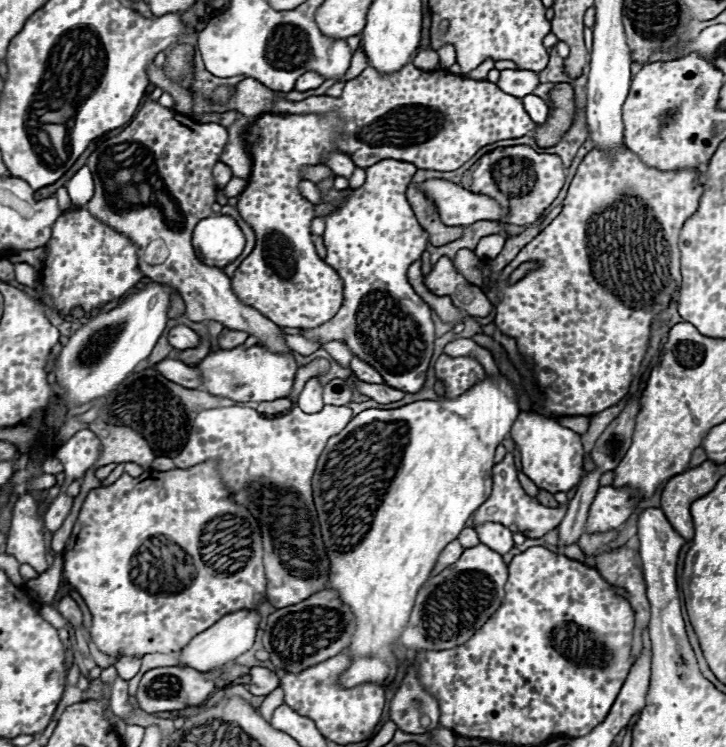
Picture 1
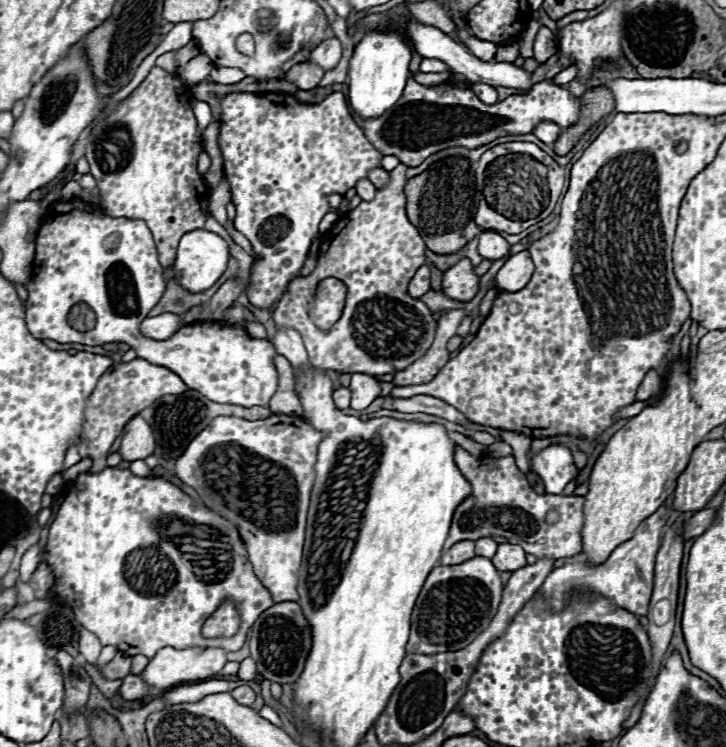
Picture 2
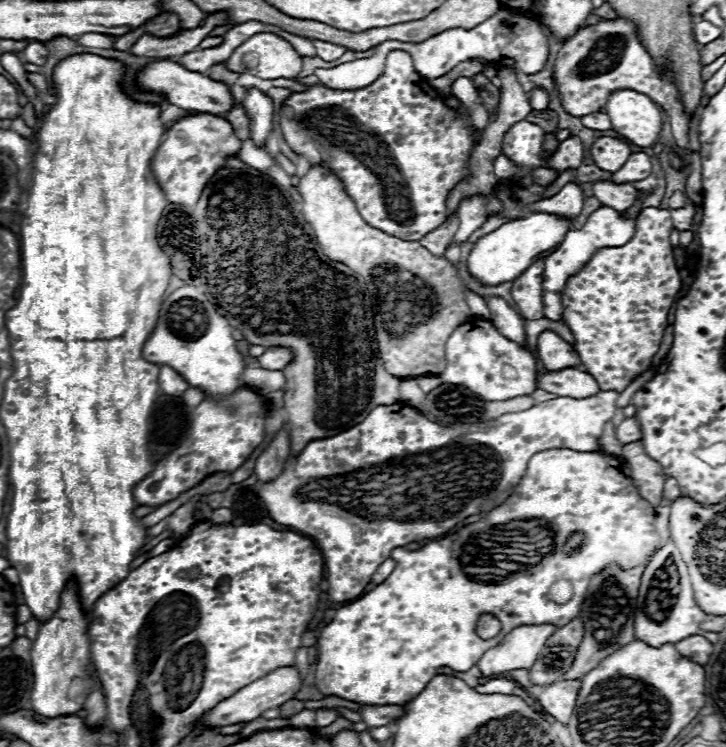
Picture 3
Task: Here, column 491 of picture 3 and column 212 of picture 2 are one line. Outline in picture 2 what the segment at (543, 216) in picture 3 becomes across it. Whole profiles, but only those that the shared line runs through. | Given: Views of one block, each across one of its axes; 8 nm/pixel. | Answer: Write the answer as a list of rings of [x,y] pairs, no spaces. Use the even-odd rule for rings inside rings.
[[[194,230],[190,234],[184,234],[178,244],[178,254],[176,254],[176,262],[174,262],[174,278],[184,290],[188,290],[192,294],[204,292],[224,274],[228,256],[230,256],[228,244],[218,234],[208,232],[208,230]]]

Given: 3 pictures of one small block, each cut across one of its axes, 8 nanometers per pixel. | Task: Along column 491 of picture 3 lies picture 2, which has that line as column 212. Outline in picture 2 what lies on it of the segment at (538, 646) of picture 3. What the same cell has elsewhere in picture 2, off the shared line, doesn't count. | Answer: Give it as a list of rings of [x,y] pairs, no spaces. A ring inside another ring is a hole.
[[[166,646],[156,652],[156,656],[148,662],[140,678],[150,688],[172,690],[186,682],[196,682],[196,680],[206,680],[216,676],[226,662],[228,660],[224,650],[200,652],[200,648],[174,650]]]

